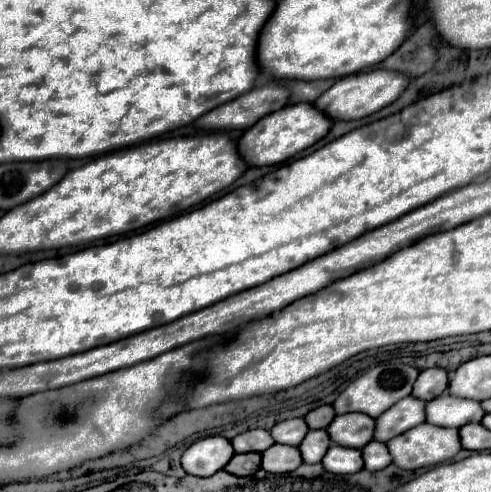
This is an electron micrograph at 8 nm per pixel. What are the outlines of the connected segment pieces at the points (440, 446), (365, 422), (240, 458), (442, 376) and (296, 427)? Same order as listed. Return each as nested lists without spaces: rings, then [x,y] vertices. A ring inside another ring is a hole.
[[[424,422],[386,444],[392,452],[392,462],[398,468],[418,470],[452,460],[462,450],[458,436],[456,428],[442,428]]]
[[[342,414],[332,420],[328,426],[330,440],[338,446],[348,446],[348,448],[364,448],[374,438],[376,424],[372,418],[364,414]]]
[[[248,452],[248,454],[234,454],[234,458],[226,464],[226,470],[234,476],[252,476],[260,468],[262,454]]]
[[[428,368],[428,370],[422,370],[416,384],[414,384],[414,390],[412,390],[412,396],[420,398],[420,400],[434,400],[436,396],[444,394],[448,390],[448,372],[444,368]]]
[[[292,418],[292,420],[284,420],[278,422],[270,432],[274,442],[278,444],[290,444],[290,446],[298,446],[300,440],[304,440],[306,432],[308,432],[308,424],[302,418]]]

